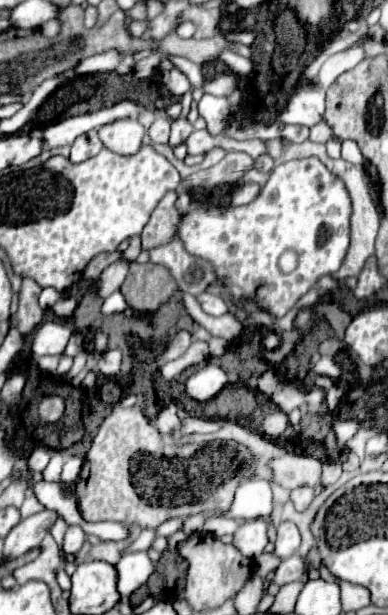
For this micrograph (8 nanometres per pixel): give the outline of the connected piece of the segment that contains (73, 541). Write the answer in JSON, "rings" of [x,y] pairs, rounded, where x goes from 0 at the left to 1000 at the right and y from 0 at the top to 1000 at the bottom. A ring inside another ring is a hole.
{"rings":[[[175,855],[170,868],[165,868],[165,885],[160,885],[165,901],[201,901],[216,878],[222,878],[222,868],[206,855]]]}

